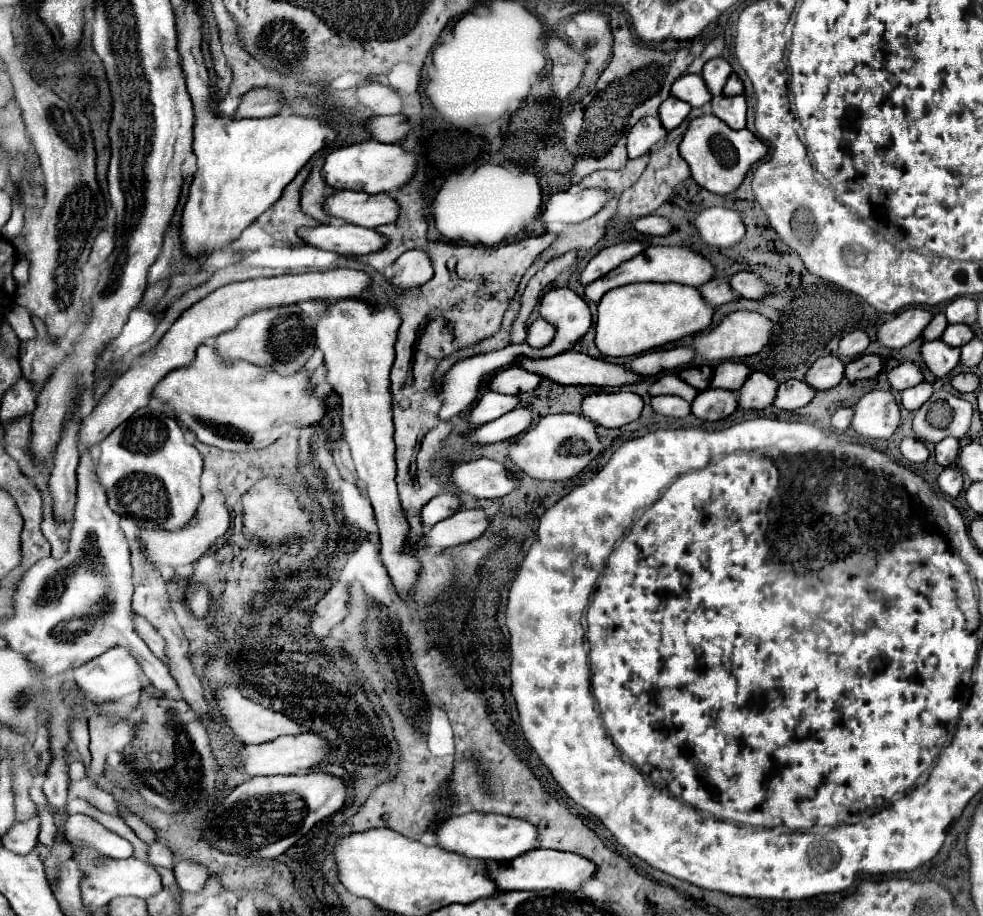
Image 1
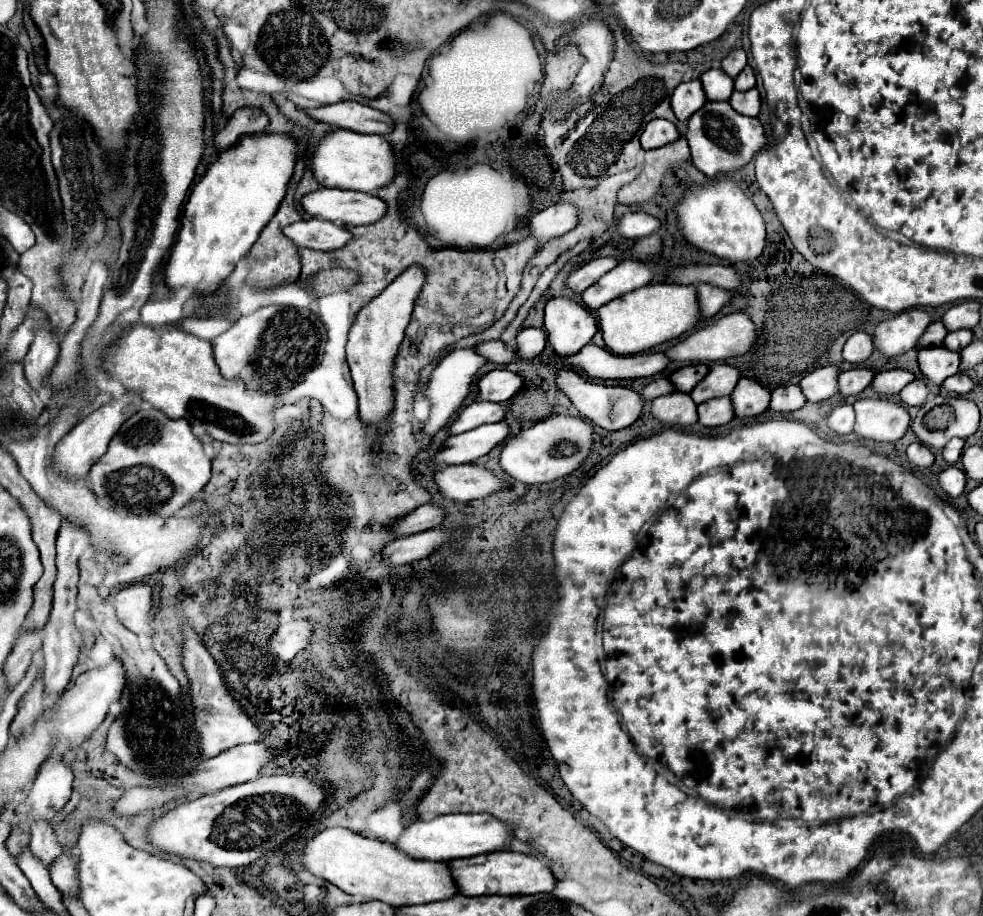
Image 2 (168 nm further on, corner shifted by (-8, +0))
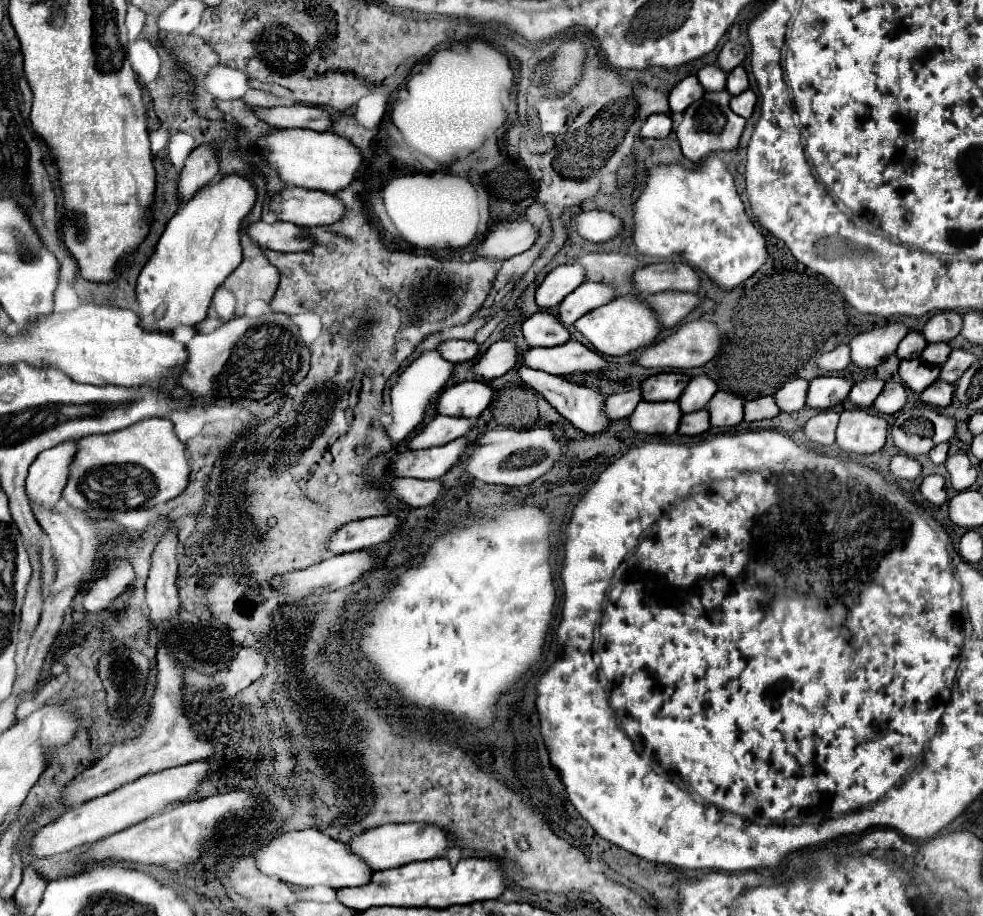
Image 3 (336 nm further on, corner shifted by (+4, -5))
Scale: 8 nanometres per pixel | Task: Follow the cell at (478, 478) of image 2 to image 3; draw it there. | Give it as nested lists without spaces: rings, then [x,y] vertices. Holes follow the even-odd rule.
[[[396,478],[390,482],[390,490],[398,502],[410,508],[420,508],[432,504],[440,490],[440,480],[416,480],[416,478]]]

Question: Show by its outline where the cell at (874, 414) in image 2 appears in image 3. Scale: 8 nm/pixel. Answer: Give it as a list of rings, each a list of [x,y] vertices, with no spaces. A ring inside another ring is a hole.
[[[862,408],[844,410],[836,428],[836,444],[844,452],[874,454],[878,452],[888,434],[888,422],[882,416],[868,414]]]

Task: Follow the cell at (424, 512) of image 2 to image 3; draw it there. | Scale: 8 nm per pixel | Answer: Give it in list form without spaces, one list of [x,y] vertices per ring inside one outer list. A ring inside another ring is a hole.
[[[394,516],[364,518],[364,520],[348,522],[330,536],[326,548],[332,554],[366,550],[376,544],[388,542],[396,534],[396,530],[398,530],[398,520]]]

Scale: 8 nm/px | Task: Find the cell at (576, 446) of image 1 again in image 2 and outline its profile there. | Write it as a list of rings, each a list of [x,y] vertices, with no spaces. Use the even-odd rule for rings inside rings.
[[[552,415],[544,421],[538,421],[530,429],[524,429],[518,435],[508,437],[500,453],[500,465],[508,475],[528,485],[562,479],[572,471],[576,471],[588,457],[594,443],[592,433],[594,433],[592,423],[582,417]]]

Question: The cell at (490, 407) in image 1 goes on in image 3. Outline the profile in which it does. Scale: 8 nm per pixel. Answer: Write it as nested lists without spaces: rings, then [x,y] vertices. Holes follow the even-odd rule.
[[[434,416],[420,432],[416,432],[412,438],[406,440],[406,446],[410,450],[442,446],[442,444],[448,444],[450,440],[456,440],[456,438],[464,436],[470,428],[472,428],[470,418]]]

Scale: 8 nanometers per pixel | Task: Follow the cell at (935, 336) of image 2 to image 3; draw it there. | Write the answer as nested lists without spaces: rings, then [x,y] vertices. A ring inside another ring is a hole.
[[[908,332],[902,340],[902,344],[896,350],[896,356],[900,360],[908,360],[908,358],[920,358],[922,350],[926,348],[926,340],[920,332]]]

